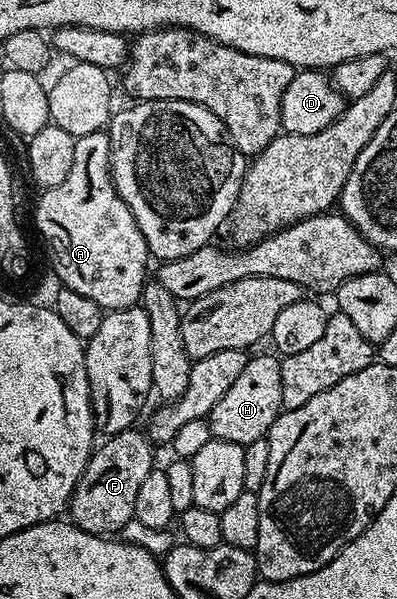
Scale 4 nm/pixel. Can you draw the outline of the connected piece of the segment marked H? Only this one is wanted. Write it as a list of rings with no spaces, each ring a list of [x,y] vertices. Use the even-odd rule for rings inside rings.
[[[253,355],[242,374],[238,374],[234,386],[230,386],[230,390],[218,398],[218,406],[214,406],[214,410],[210,410],[206,417],[215,439],[246,445],[267,437],[270,426],[282,411],[280,360],[272,356]]]

